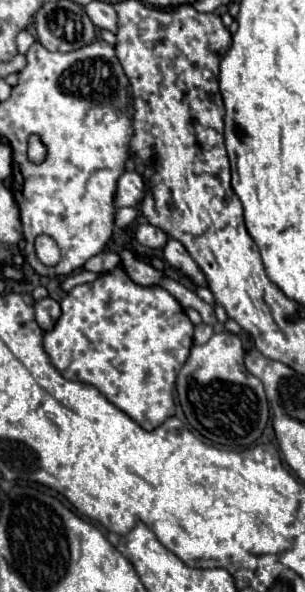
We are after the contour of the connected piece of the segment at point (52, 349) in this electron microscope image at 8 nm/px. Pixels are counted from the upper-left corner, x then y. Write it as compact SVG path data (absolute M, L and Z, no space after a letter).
M123 268L97 278L93 284L75 286L61 300L61 318L51 332L45 332L45 350L55 368L67 380L77 380L95 386L111 404L123 410L141 428L153 430L175 414L173 384L179 366L187 360L193 346L193 324L181 304L159 286L135 284Z

